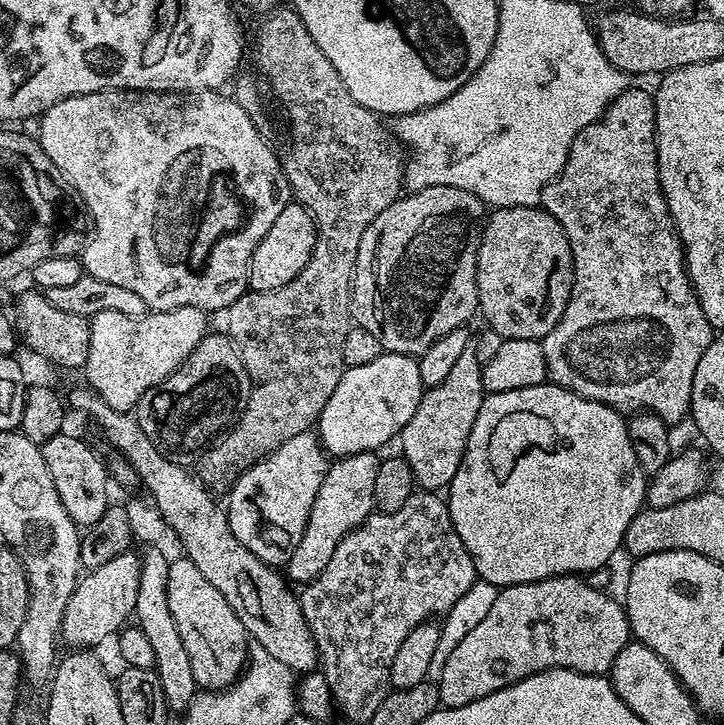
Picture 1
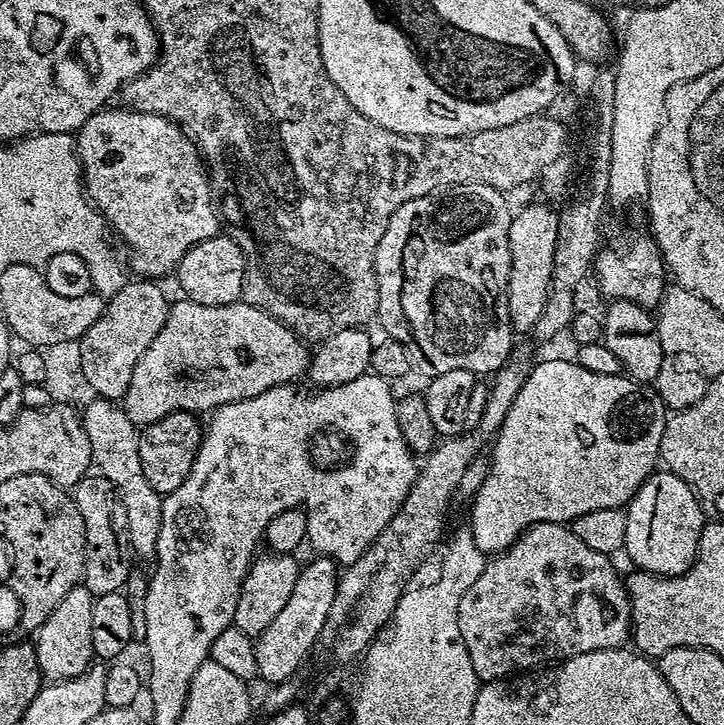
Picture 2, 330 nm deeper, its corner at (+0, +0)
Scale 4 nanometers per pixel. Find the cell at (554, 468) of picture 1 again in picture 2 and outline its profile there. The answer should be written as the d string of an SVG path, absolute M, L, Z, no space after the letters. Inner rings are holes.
M568 358L568 360L544 360L541 364L538 364L538 362L533 363L528 377L525 378L522 390L518 390L518 394L514 398L514 406L510 406L510 414L506 414L500 432L491 445L489 474L480 488L474 493L476 501L472 504L470 527L477 542L478 550L485 554L499 554L511 546L533 524L567 525L582 514L590 514L590 510L623 509L657 467L660 460L660 443L664 433L665 419L666 409L655 387L645 386L641 381L634 380L627 374L619 376L594 374L594 370L586 370L572 358Z

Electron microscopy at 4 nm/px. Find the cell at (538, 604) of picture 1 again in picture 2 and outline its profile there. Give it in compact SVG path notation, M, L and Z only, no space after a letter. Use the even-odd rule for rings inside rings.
M533 524L511 546L504 549L503 552L493 555L487 561L485 569L482 570L478 580L469 586L469 589L462 595L460 605L456 611L458 614L458 630L462 634L462 642L468 651L468 660L476 671L477 680L481 682L503 680L513 674L524 674L529 670L551 665L553 662L570 660L578 654L590 654L598 650L627 645L632 630L632 607L628 601L628 589L625 581L622 576L620 580L615 566L611 564L612 562L609 557L604 556L601 552L590 550L590 546L586 546L586 542L582 542L582 538L578 538L572 533L571 527L563 524Z

